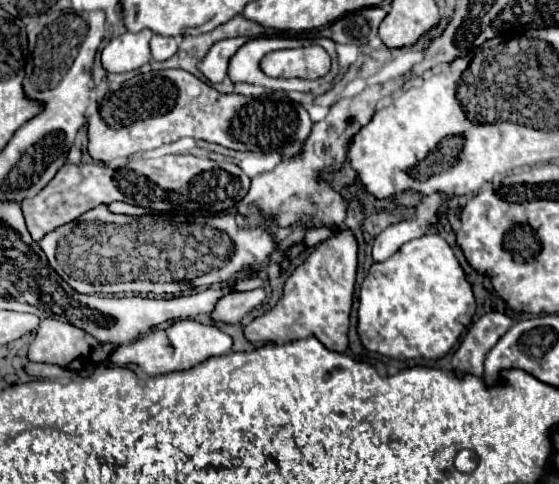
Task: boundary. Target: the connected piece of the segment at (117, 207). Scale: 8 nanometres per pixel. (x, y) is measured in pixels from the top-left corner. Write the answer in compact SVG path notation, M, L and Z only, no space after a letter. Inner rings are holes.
M112 202L112 204L108 206L108 210L112 210L114 214L125 214L131 216L142 216L146 214L152 214L152 210L148 208L132 206L132 204L126 204L126 202Z

